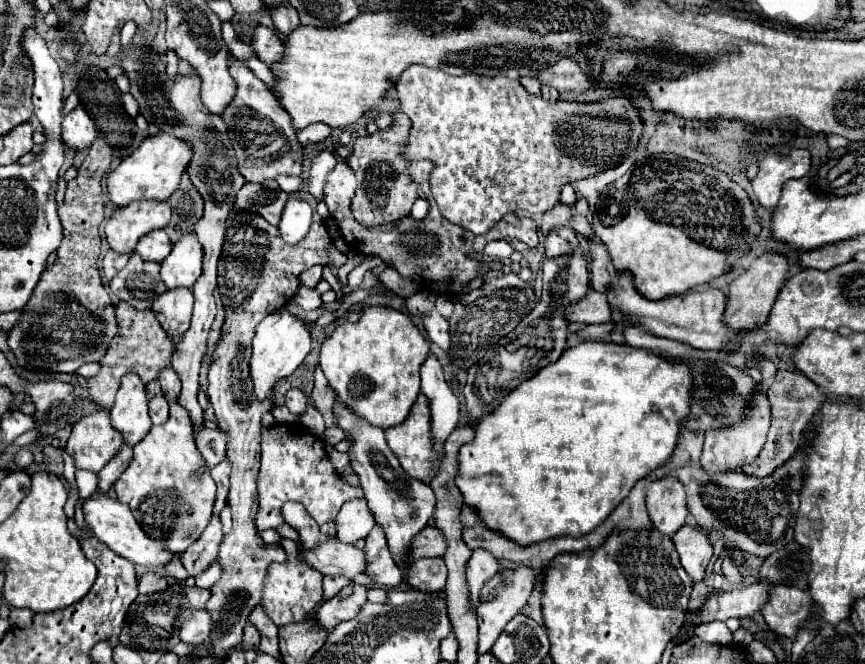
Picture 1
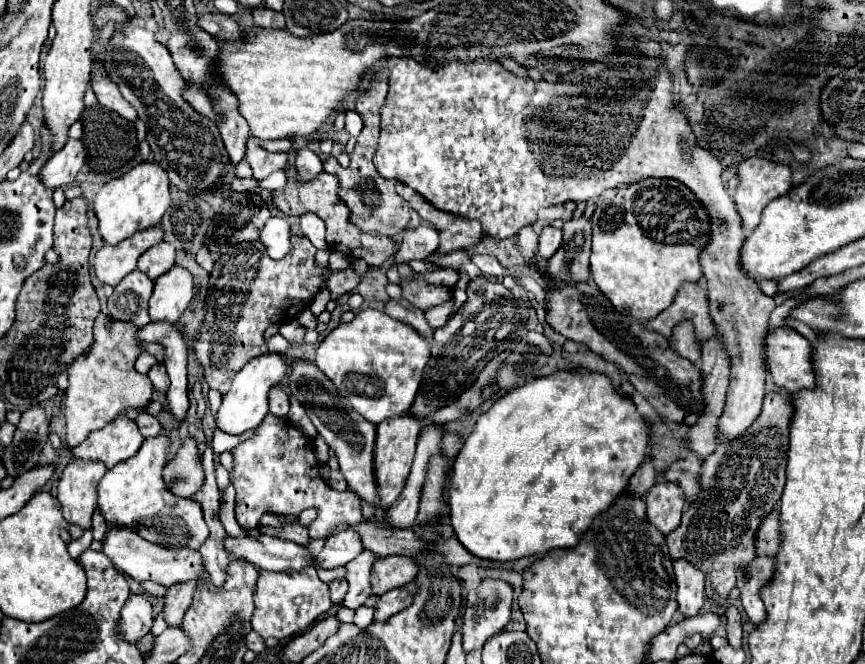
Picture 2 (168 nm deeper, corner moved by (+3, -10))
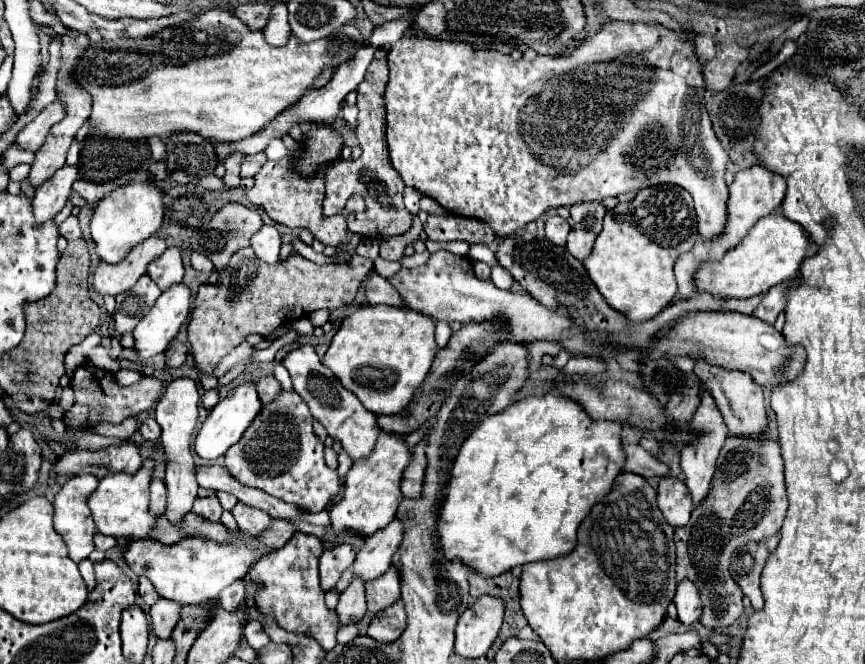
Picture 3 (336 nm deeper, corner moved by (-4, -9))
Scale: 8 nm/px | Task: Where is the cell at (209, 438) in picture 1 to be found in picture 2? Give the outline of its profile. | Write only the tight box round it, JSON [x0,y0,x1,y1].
[163,437,205,497]

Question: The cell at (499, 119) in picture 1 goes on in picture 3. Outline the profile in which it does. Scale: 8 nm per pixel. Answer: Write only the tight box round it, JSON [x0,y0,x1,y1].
[386,20,728,238]

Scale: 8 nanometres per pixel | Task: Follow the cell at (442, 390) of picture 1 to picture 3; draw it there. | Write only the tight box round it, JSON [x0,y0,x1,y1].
[352,518,402,582]

